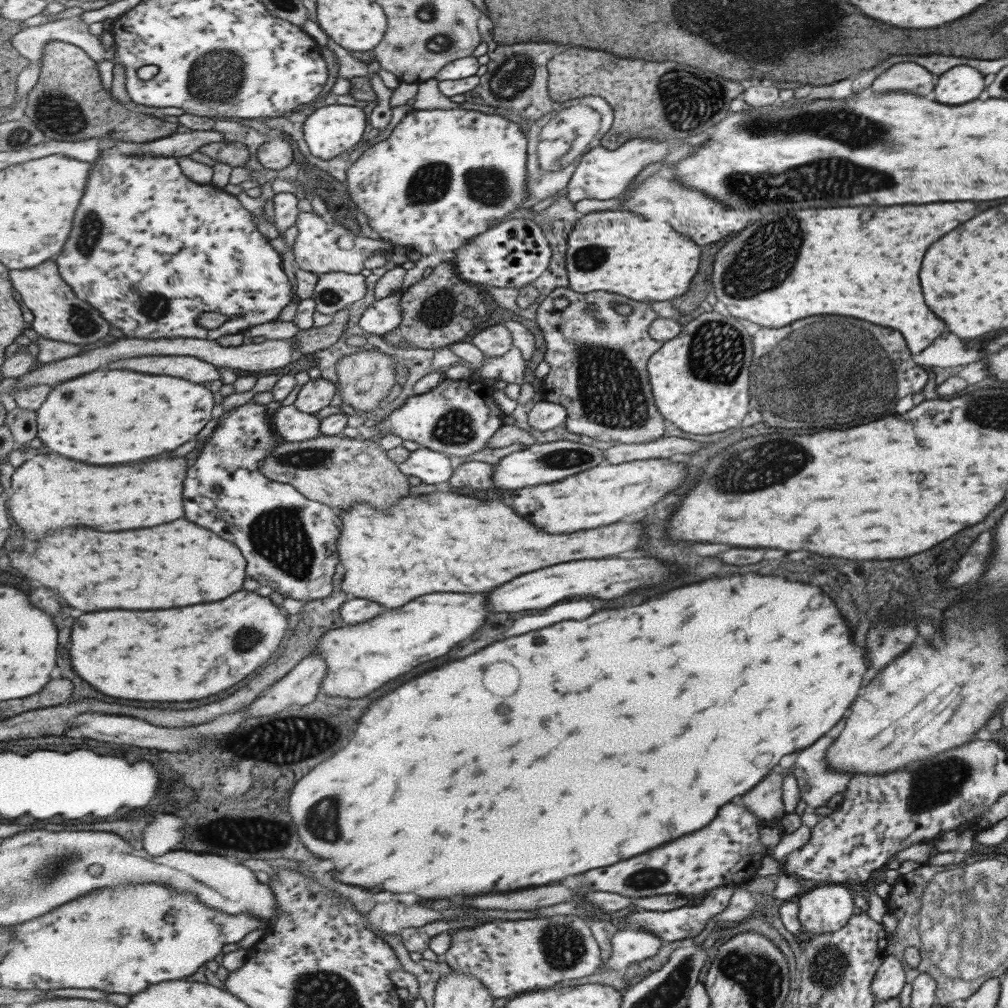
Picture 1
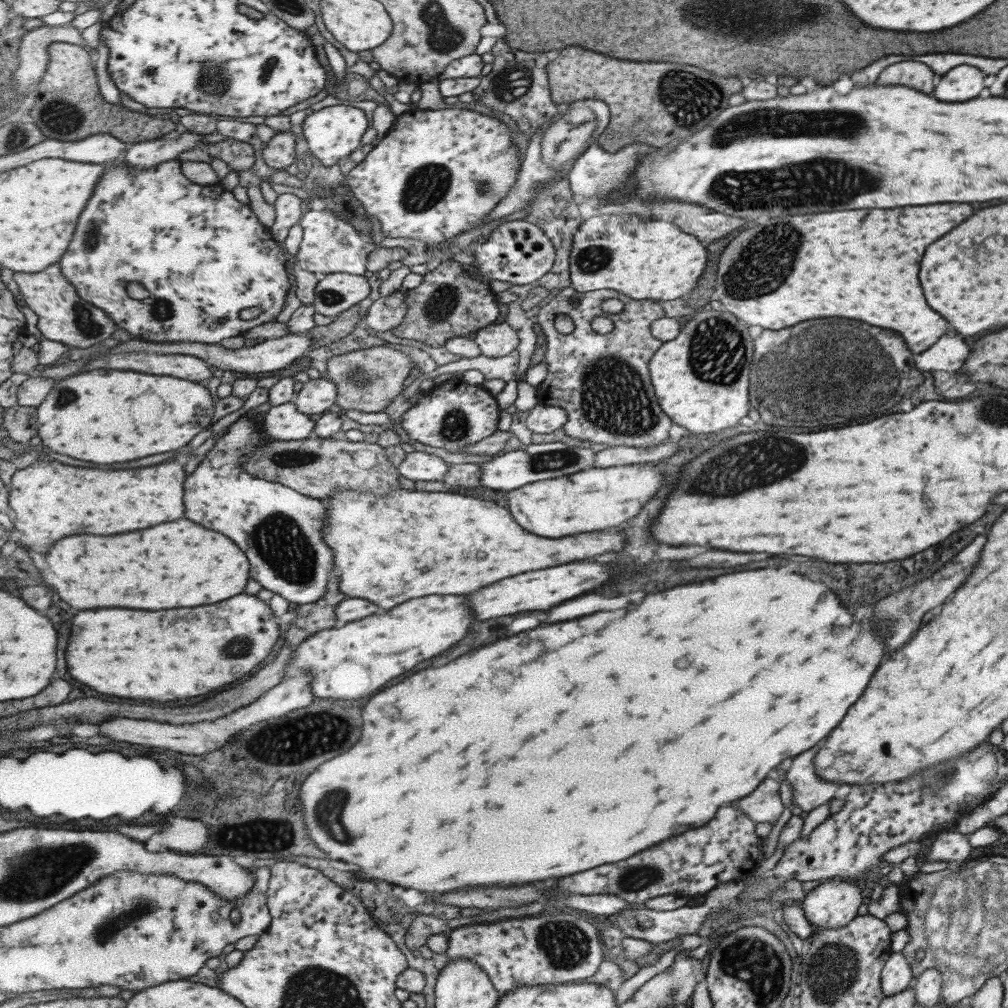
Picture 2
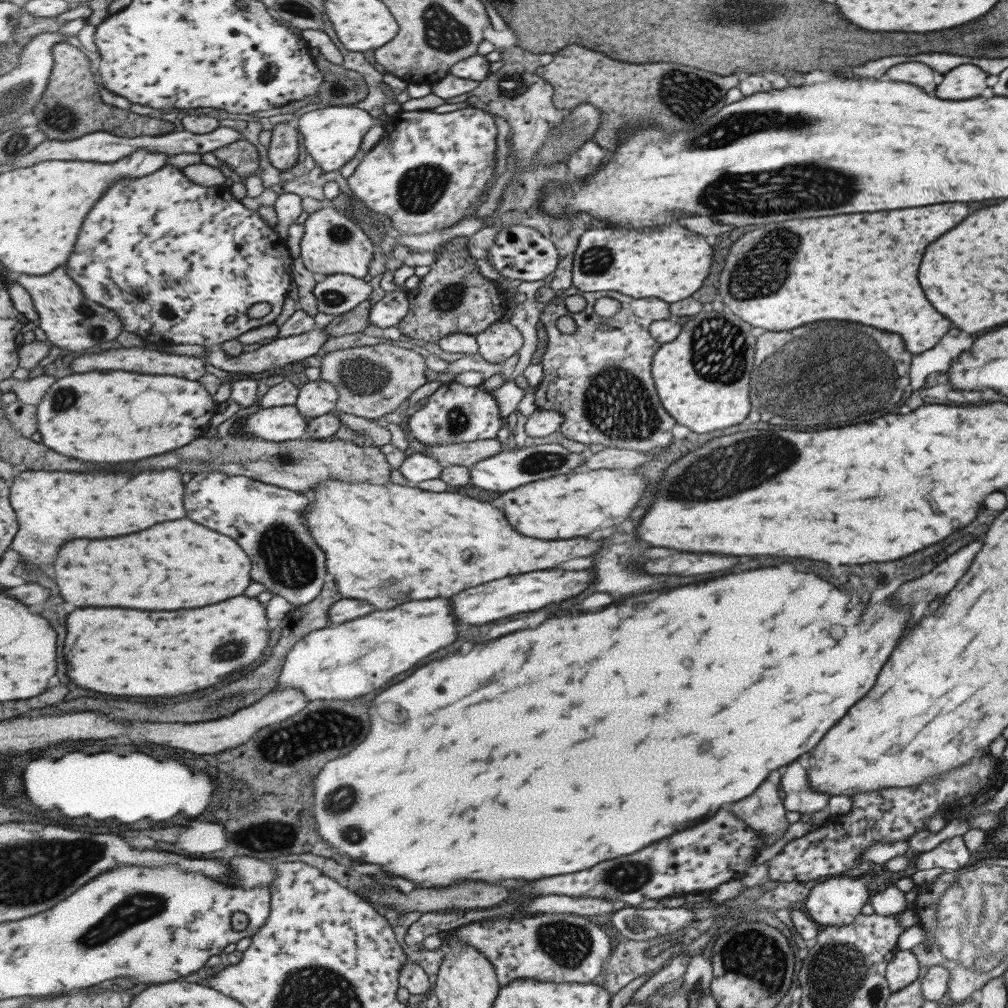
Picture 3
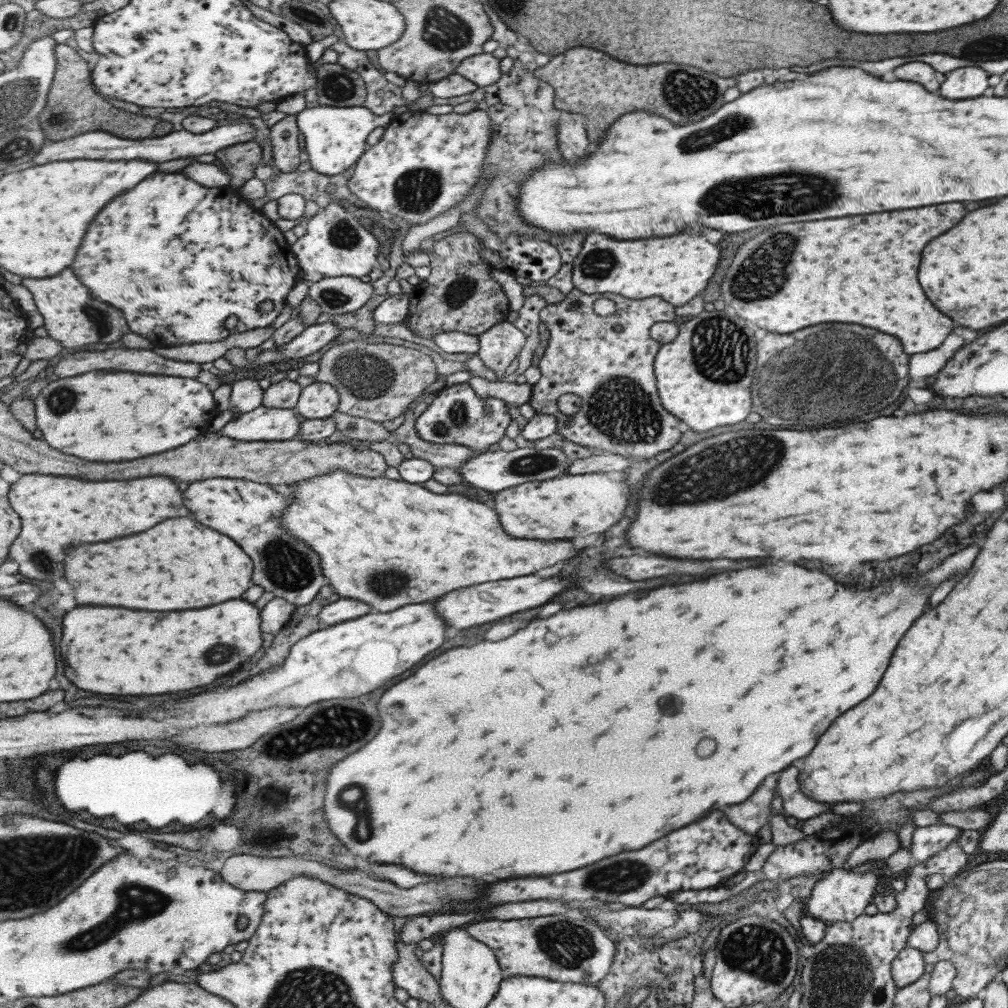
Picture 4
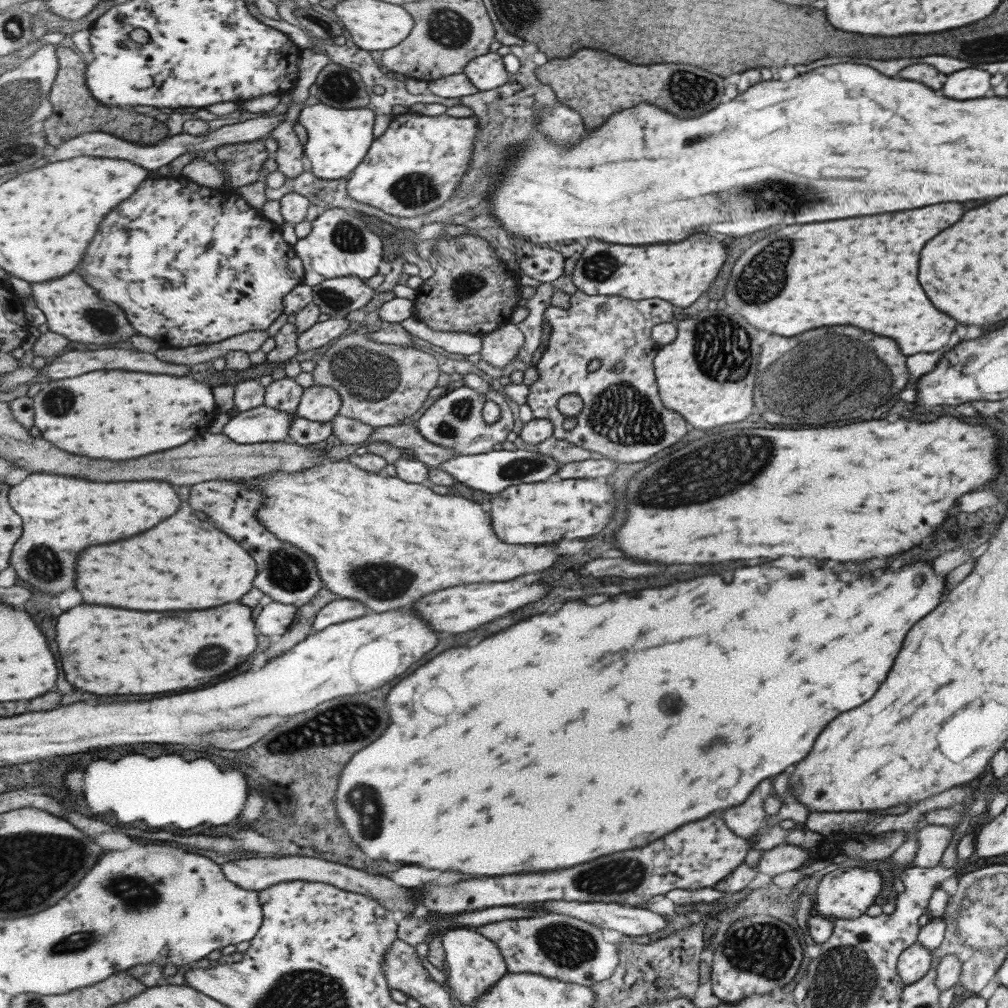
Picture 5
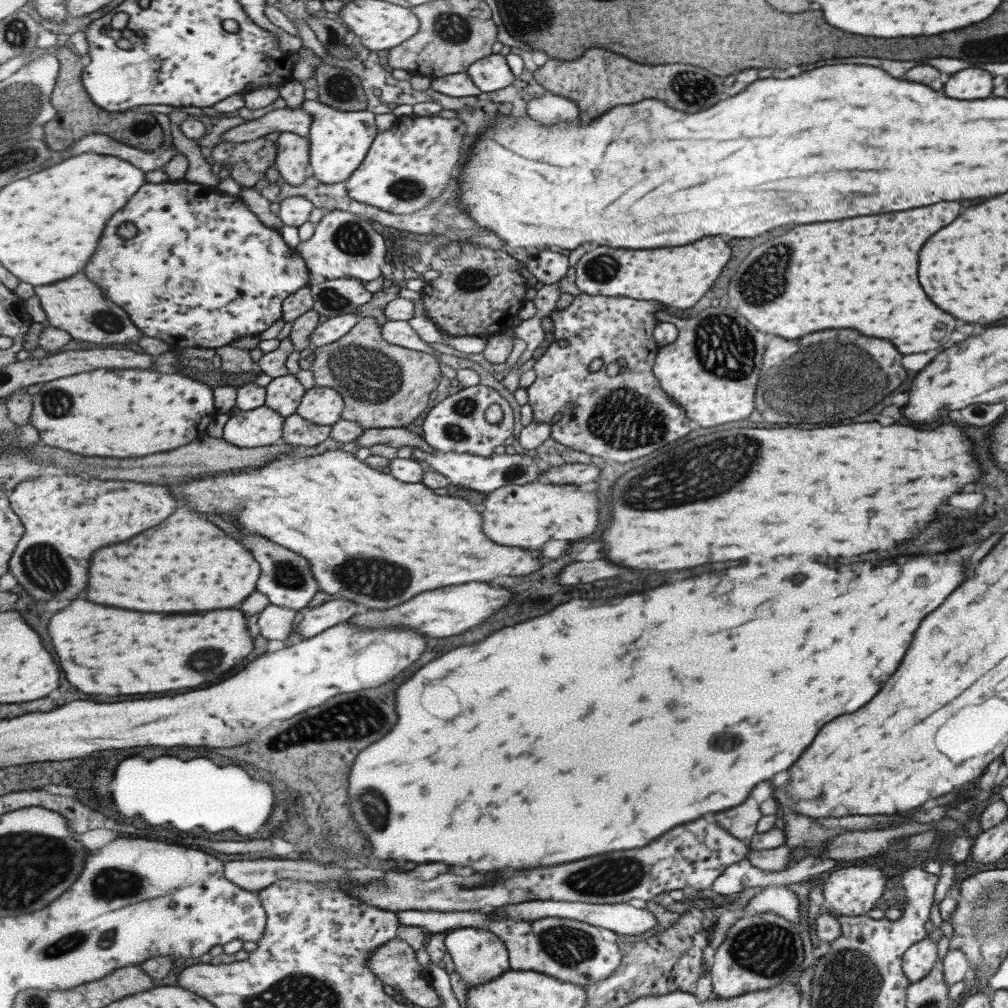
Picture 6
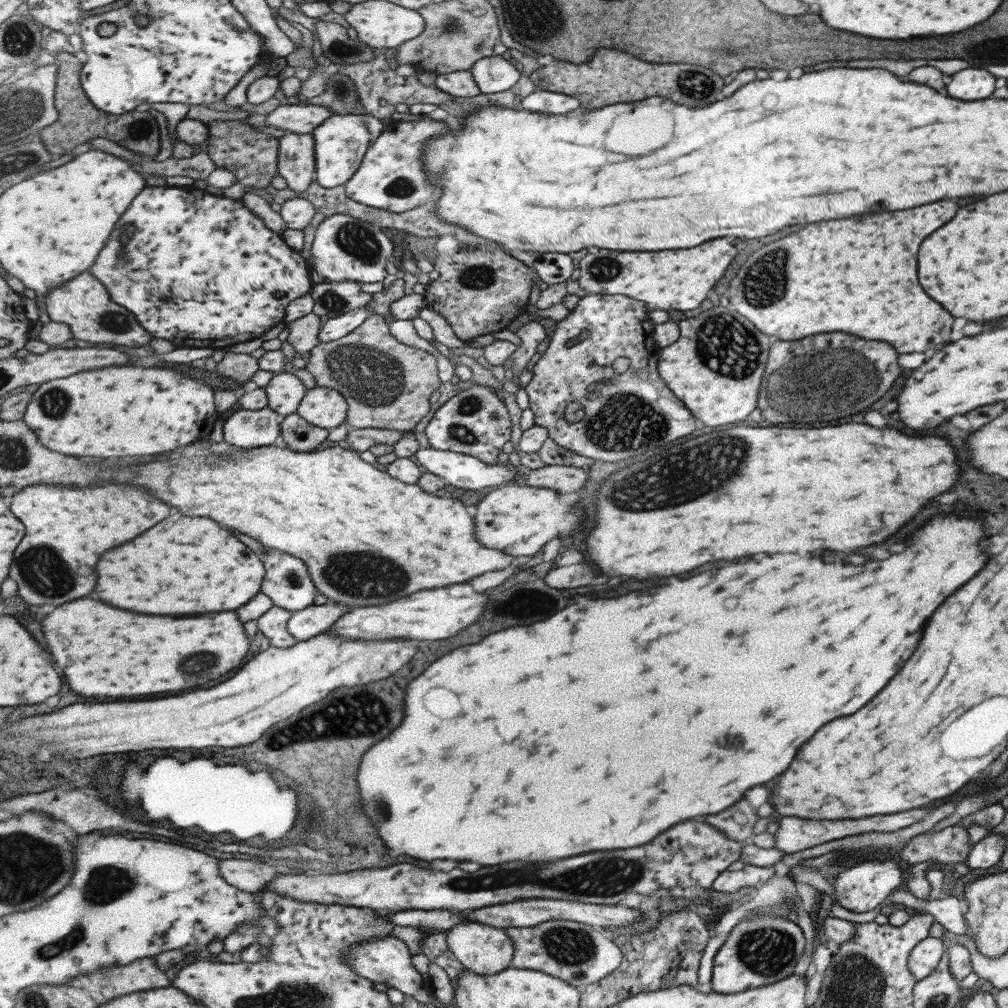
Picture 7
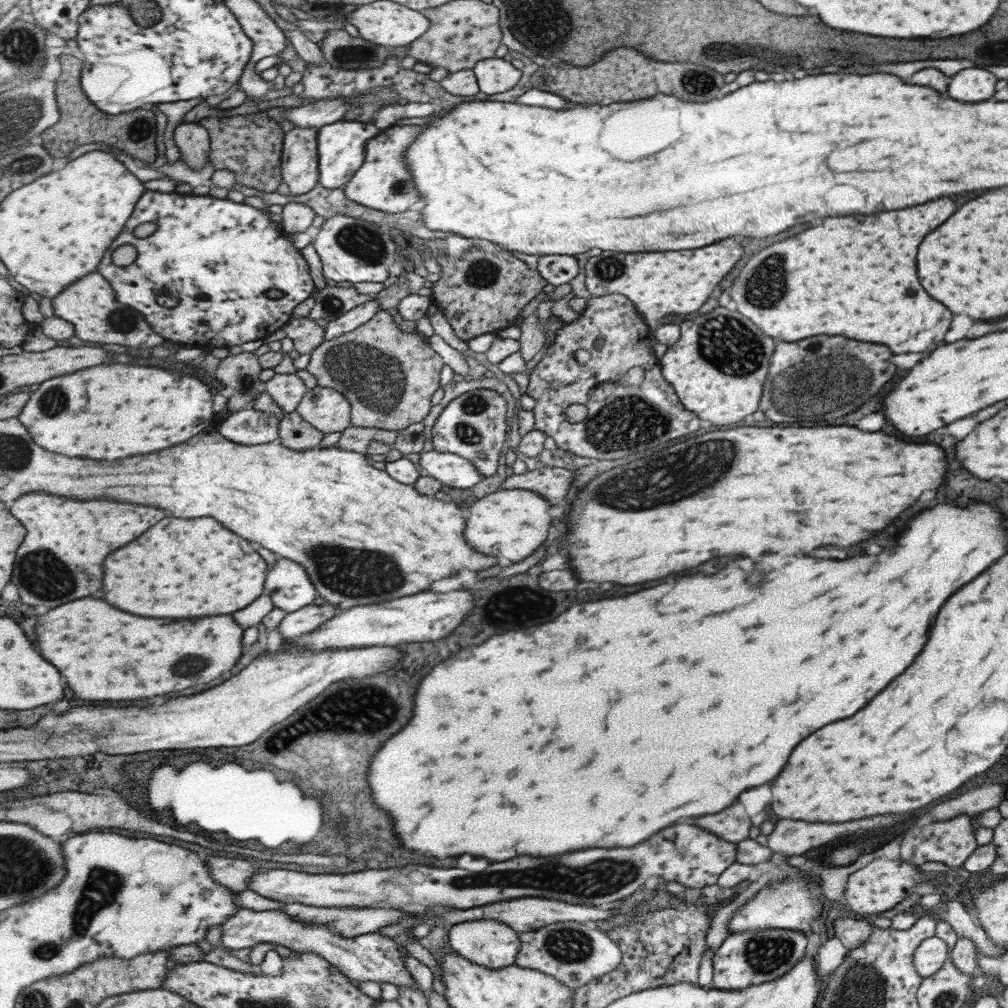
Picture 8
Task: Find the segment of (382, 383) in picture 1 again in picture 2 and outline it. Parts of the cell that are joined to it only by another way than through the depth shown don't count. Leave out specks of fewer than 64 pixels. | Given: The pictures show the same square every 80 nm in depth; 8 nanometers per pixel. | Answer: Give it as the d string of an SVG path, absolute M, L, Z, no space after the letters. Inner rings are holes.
M388 346L349 352L331 358L327 364L329 378L338 385L337 404L344 410L361 412L383 412L397 396L408 393L413 388L405 388L409 372L415 368L414 360L403 350Z

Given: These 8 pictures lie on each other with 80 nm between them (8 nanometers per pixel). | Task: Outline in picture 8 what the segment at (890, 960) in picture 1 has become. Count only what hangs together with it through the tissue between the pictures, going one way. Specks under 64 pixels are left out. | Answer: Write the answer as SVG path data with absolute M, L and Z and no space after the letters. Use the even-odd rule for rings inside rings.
M939 938L923 940L912 954L915 972L925 978L937 972L947 956L947 946Z

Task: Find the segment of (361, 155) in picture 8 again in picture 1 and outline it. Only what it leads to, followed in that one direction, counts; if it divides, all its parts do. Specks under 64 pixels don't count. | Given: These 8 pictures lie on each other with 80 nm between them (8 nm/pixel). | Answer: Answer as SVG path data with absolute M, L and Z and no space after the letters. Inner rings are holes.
M341 104L325 105L307 116L302 126L305 138L303 146L314 156L323 160L331 160L363 140L363 134L367 132L367 122L370 122L370 118L367 118L365 110L357 106Z

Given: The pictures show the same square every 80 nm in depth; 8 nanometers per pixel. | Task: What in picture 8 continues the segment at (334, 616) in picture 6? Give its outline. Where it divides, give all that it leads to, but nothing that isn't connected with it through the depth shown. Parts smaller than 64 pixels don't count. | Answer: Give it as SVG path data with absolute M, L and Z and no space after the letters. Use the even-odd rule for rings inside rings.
M328 602L326 605L315 605L313 603L297 612L288 613L277 632L283 638L299 638L317 630L319 625L325 624L344 611L333 603Z

